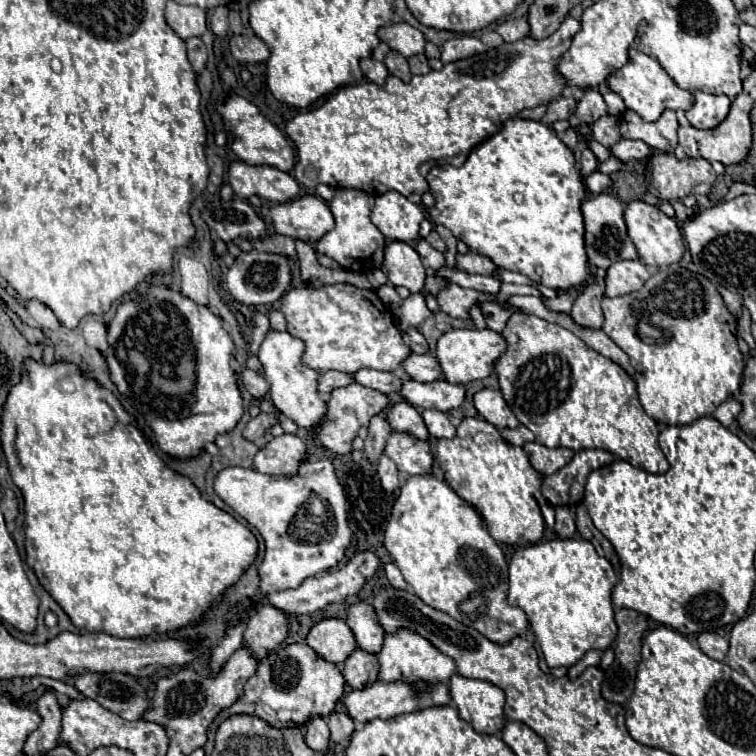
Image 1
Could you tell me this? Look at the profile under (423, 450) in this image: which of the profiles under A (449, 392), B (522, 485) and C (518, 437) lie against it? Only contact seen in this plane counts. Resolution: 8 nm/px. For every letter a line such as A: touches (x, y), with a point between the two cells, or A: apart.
A: apart
B: touches (434, 453)
C: apart

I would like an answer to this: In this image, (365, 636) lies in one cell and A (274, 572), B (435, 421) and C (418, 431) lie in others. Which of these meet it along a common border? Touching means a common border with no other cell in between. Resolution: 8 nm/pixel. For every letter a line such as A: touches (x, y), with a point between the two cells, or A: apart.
A: apart
B: apart
C: apart

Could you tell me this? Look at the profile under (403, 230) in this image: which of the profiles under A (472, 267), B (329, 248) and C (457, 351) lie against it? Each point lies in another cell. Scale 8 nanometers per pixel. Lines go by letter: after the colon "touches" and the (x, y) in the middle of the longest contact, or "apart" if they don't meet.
A: apart
B: touches (374, 223)
C: apart

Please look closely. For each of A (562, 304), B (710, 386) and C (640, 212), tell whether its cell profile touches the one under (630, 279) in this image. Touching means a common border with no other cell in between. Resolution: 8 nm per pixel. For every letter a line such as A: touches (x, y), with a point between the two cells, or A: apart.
A: apart
B: touches (631, 291)
C: touches (645, 264)

